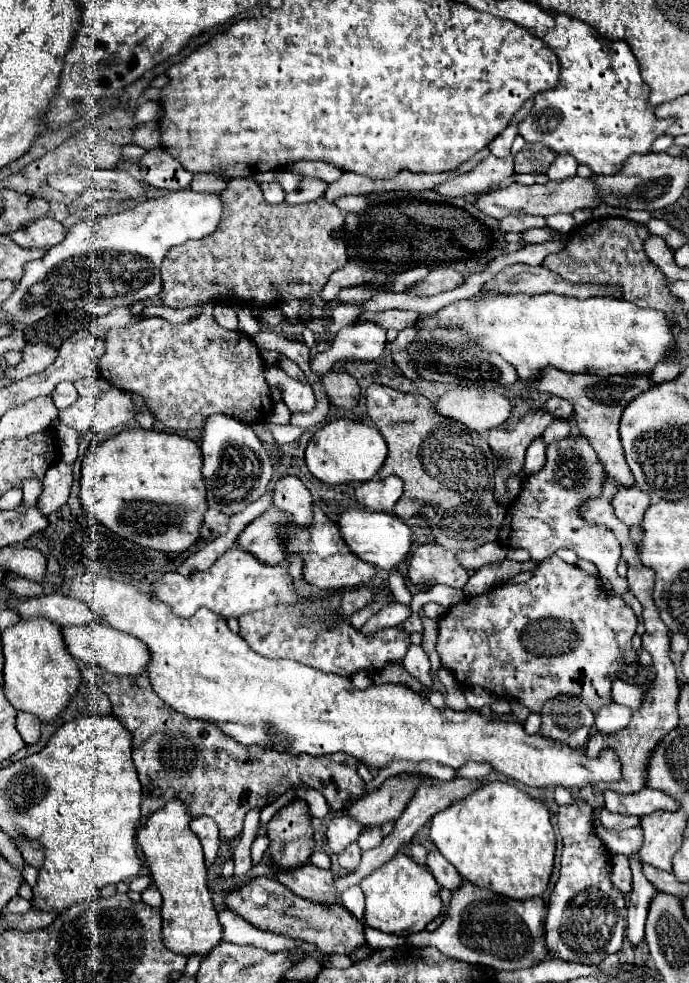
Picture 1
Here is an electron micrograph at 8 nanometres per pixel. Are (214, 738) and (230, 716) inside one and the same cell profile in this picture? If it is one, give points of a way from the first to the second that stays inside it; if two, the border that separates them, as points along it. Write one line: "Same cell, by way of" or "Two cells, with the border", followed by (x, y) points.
Two cells, with the border (183, 715), (214, 724), (217, 728), (221, 729), (223, 734), (229, 736), (230, 739), (236, 740), (243, 746), (254, 745), (254, 747), (257, 747)

